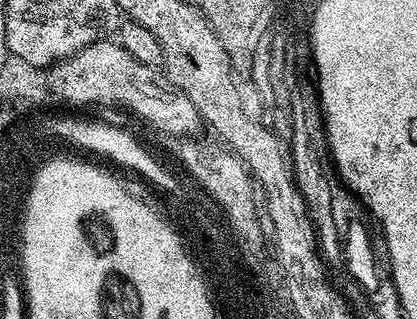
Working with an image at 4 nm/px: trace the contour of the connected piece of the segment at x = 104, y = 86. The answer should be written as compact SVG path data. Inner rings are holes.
M104 38L85 46L80 52L68 56L66 60L58 60L45 72L45 84L56 101L67 106L75 104L99 104L104 100L107 104L120 104L139 117L139 86L153 84L159 90L167 92L172 85L156 69L145 66L145 62L137 62L129 50L125 50L111 38Z

